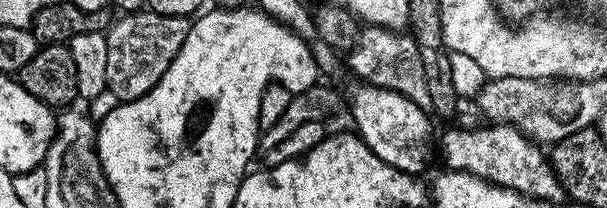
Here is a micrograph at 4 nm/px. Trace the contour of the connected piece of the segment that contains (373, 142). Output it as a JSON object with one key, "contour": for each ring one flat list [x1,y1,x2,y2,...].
{"contour":[[350,81,344,90,344,103,348,111,350,107,350,115,358,126,358,138,365,141,368,149,372,149,380,161,392,165,392,169,397,171,421,176,421,171,429,165,434,155,434,143,436,147,436,133,434,137,434,127,430,124,431,116,423,108,395,91,372,87,361,81]]}

